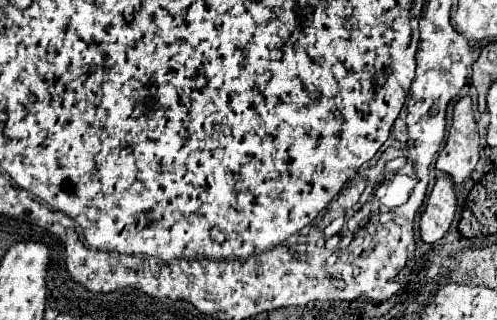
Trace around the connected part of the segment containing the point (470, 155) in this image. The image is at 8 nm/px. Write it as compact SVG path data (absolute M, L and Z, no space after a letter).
M464 96L456 102L452 112L452 126L444 148L436 158L436 170L452 176L454 184L462 184L474 170L478 162L480 136L474 122L472 100Z

